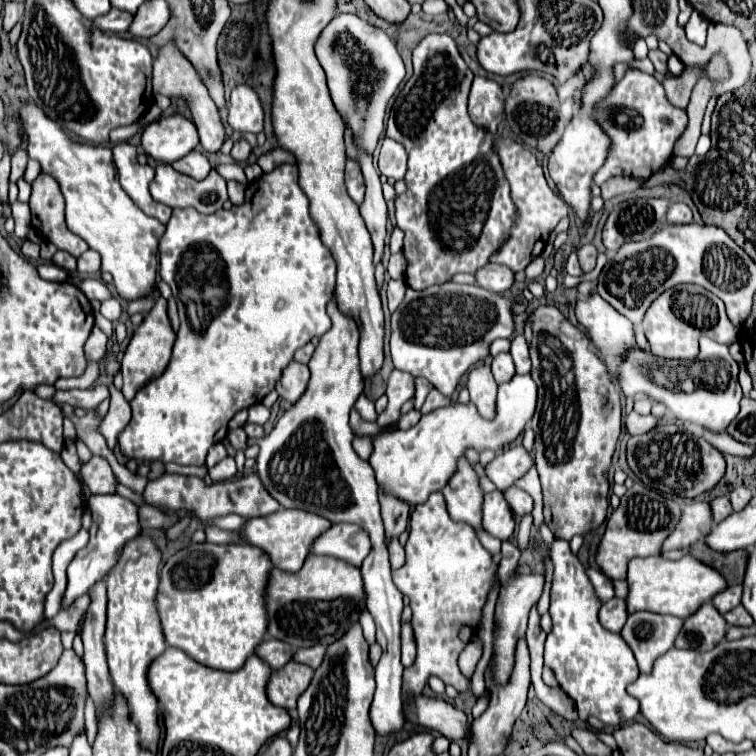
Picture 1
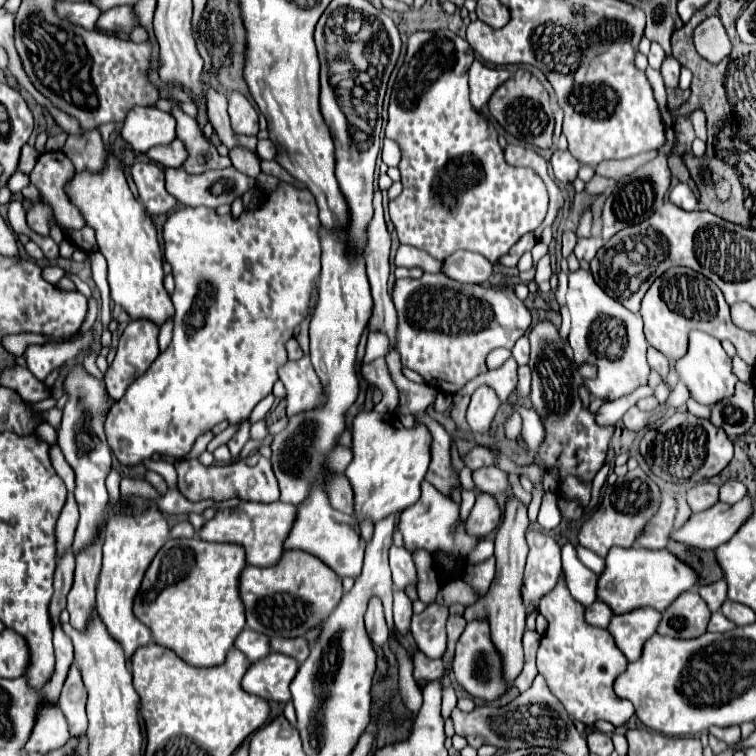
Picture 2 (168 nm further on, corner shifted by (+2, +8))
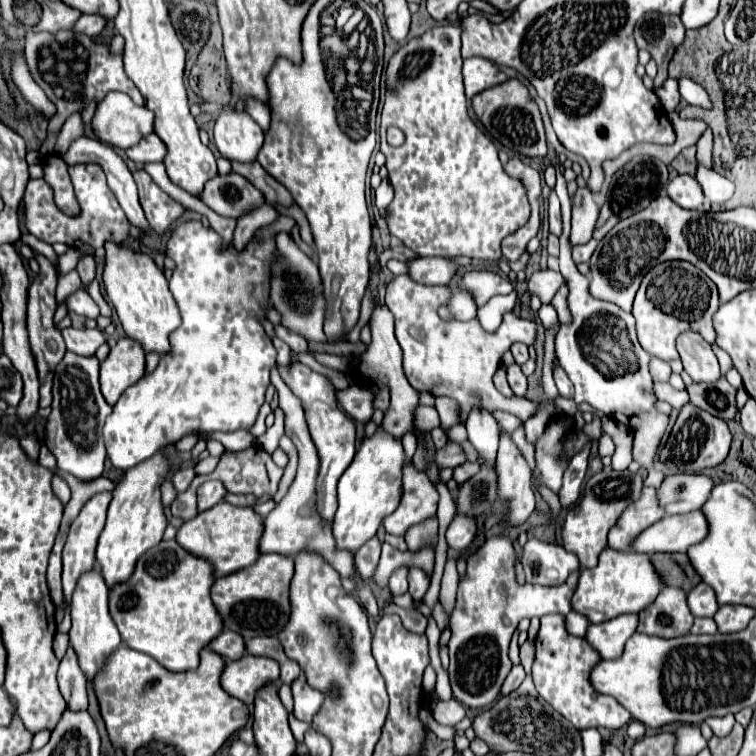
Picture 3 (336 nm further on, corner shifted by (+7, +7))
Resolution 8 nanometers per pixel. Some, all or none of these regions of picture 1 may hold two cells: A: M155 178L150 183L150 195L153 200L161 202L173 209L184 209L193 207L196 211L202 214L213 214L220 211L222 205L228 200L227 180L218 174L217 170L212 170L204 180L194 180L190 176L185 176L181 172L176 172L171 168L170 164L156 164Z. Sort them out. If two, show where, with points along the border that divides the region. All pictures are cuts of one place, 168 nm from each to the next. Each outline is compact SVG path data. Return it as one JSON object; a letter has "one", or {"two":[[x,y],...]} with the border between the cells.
{"A":"one"}

